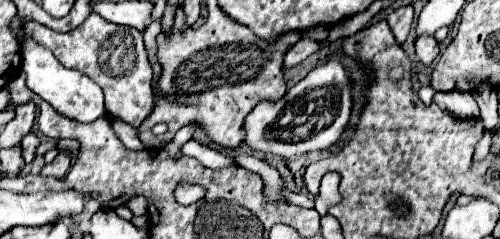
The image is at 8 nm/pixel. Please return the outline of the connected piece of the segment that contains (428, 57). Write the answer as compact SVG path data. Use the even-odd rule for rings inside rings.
M419 36L415 40L415 56L423 66L431 66L437 54L439 54L439 44L433 36Z

